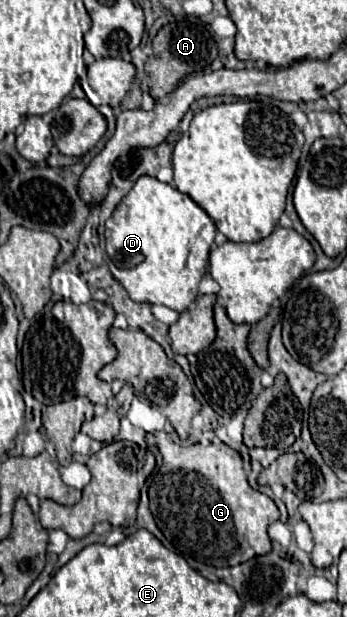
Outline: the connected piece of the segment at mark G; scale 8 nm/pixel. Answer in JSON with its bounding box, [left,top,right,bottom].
[149,432,279,568]

